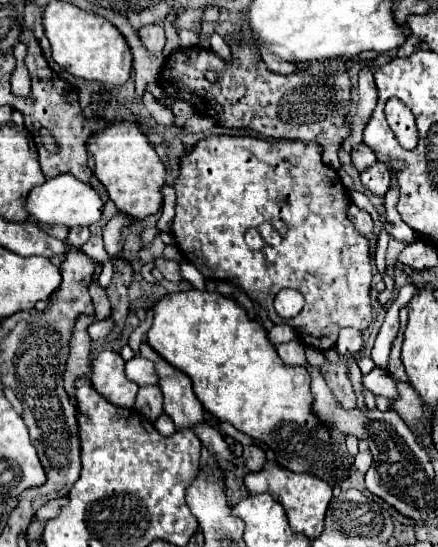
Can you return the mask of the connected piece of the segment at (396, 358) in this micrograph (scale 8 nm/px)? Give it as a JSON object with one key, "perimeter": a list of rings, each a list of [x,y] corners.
{"perimeter":[[[401,308],[401,326],[399,326],[399,334],[393,342],[393,348],[391,348],[391,360],[389,360],[389,368],[387,372],[391,376],[395,376],[395,380],[403,380],[407,382],[407,376],[405,376],[405,368],[403,368],[403,362],[401,362],[401,344],[403,344],[403,330],[405,330],[405,324],[407,324],[407,308]]]}

